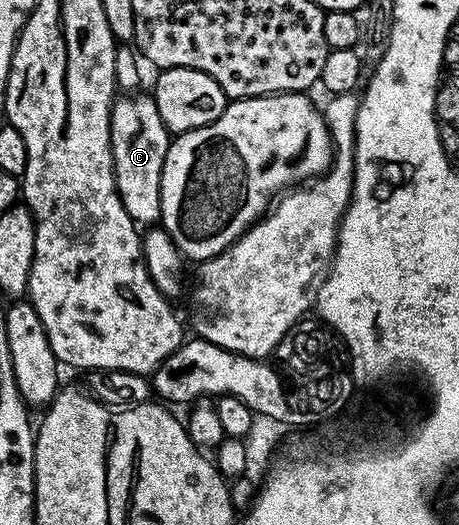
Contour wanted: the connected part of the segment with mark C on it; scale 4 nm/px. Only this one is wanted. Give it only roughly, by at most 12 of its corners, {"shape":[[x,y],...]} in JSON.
{"shape":[[152,96],[111,111],[117,193],[141,227],[161,220],[171,134]]}

